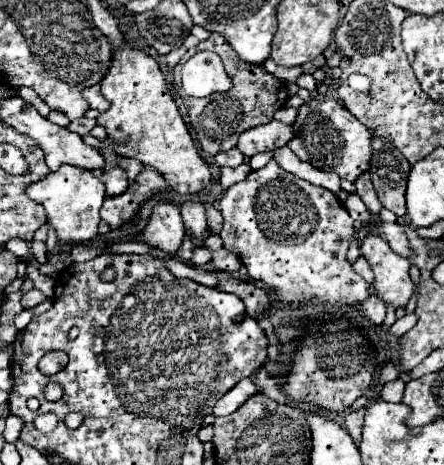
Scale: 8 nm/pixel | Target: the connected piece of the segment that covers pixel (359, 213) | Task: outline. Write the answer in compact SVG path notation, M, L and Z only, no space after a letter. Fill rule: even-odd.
M350 193L350 195L348 195L348 199L344 201L344 207L348 209L348 213L350 213L352 219L358 219L358 221L362 221L362 223L368 223L370 217L372 217L370 211L364 207L362 199L360 199L356 193Z

